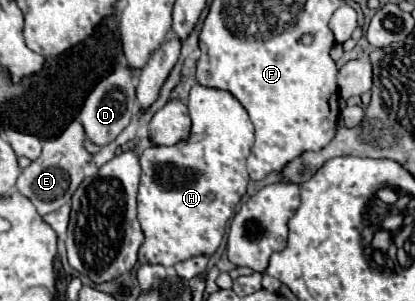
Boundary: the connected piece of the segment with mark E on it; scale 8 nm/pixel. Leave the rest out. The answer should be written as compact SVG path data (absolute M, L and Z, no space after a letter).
M75 119L59 137L47 139L43 143L43 151L39 155L39 159L35 159L29 167L23 169L23 173L17 179L17 189L31 199L31 203L37 207L39 215L47 215L55 209L59 209L61 205L71 201L71 195L75 193L75 189L81 185L81 181L85 179L85 165L93 159L93 155L85 149L85 131L83 125Z

